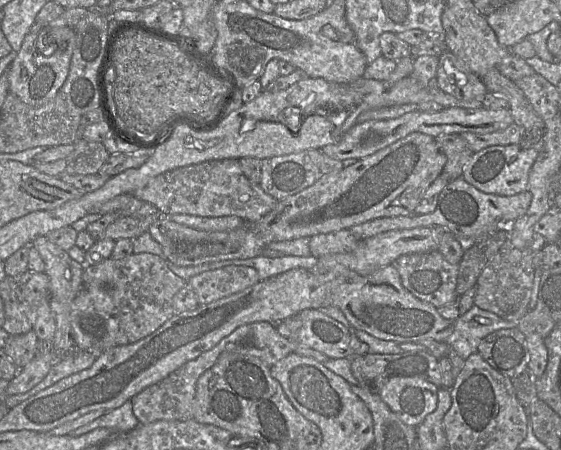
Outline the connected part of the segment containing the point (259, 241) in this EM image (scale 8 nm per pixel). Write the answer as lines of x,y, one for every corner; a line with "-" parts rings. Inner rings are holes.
413,132
348,167
323,175
310,187
278,201
275,208
258,221
246,222
238,229
202,231
161,217
148,232
161,245
163,257
180,267
253,258
261,255
272,242
350,229
377,218
414,215
425,191
441,175
446,161
434,137

